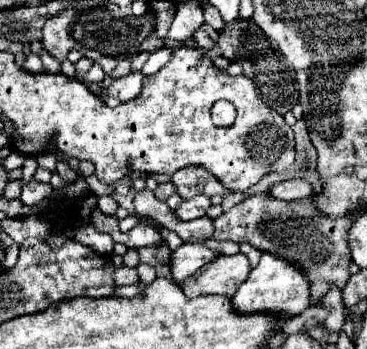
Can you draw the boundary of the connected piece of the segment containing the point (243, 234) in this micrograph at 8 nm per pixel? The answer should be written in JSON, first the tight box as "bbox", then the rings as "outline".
{"bbox":[213,194,351,304],"outline":[[[263,194],[263,200],[257,196],[245,198],[241,204],[215,218],[213,224],[215,240],[233,240],[237,244],[249,242],[261,252],[271,252],[297,262],[311,282],[311,304],[317,304],[317,300],[327,292],[331,284],[343,288],[351,276],[347,272],[351,262],[347,248],[347,228],[351,226],[351,218],[329,220],[319,214],[319,210],[315,210],[311,198],[297,202],[275,200],[269,198],[269,194]]]}

